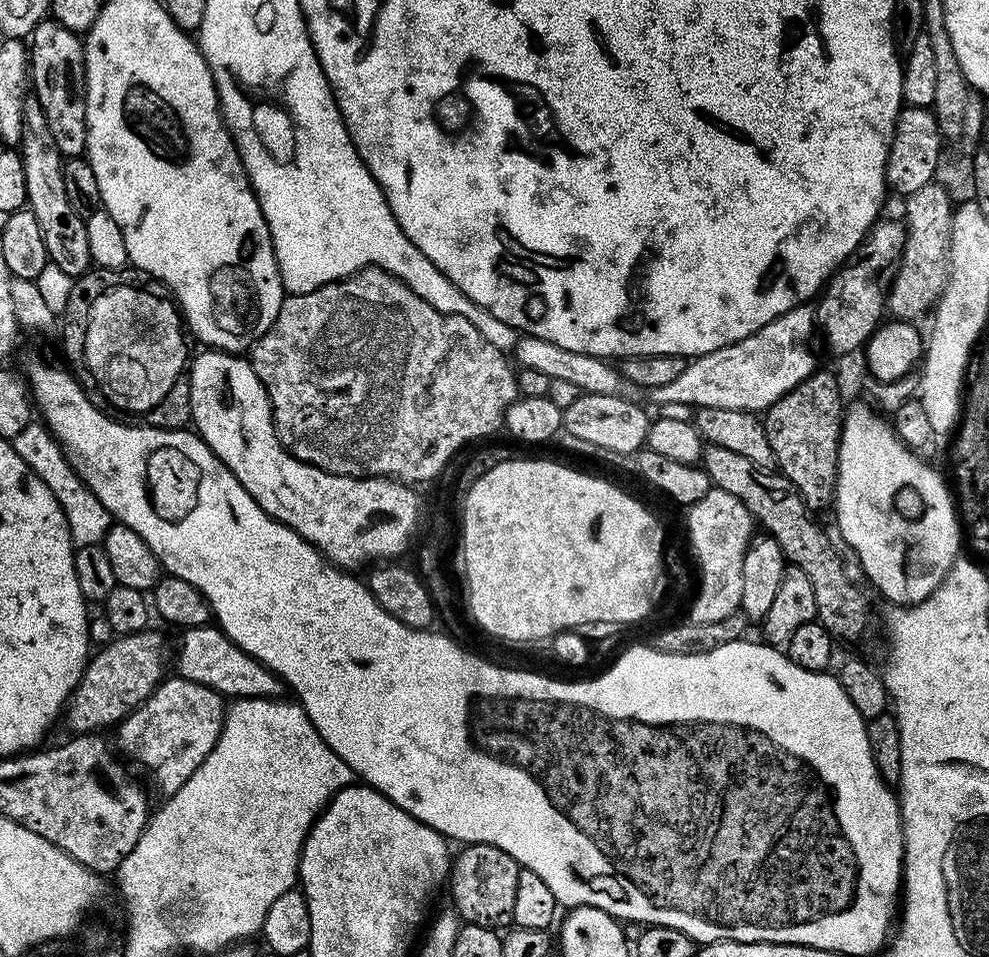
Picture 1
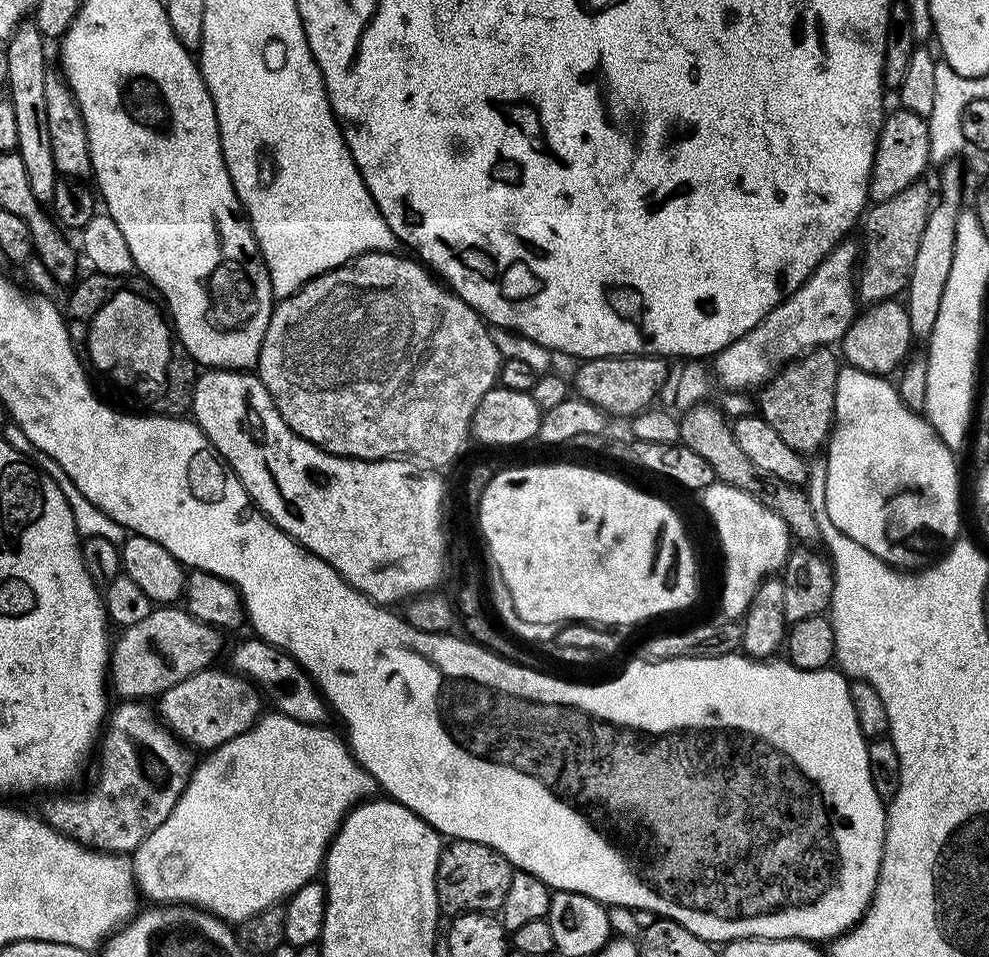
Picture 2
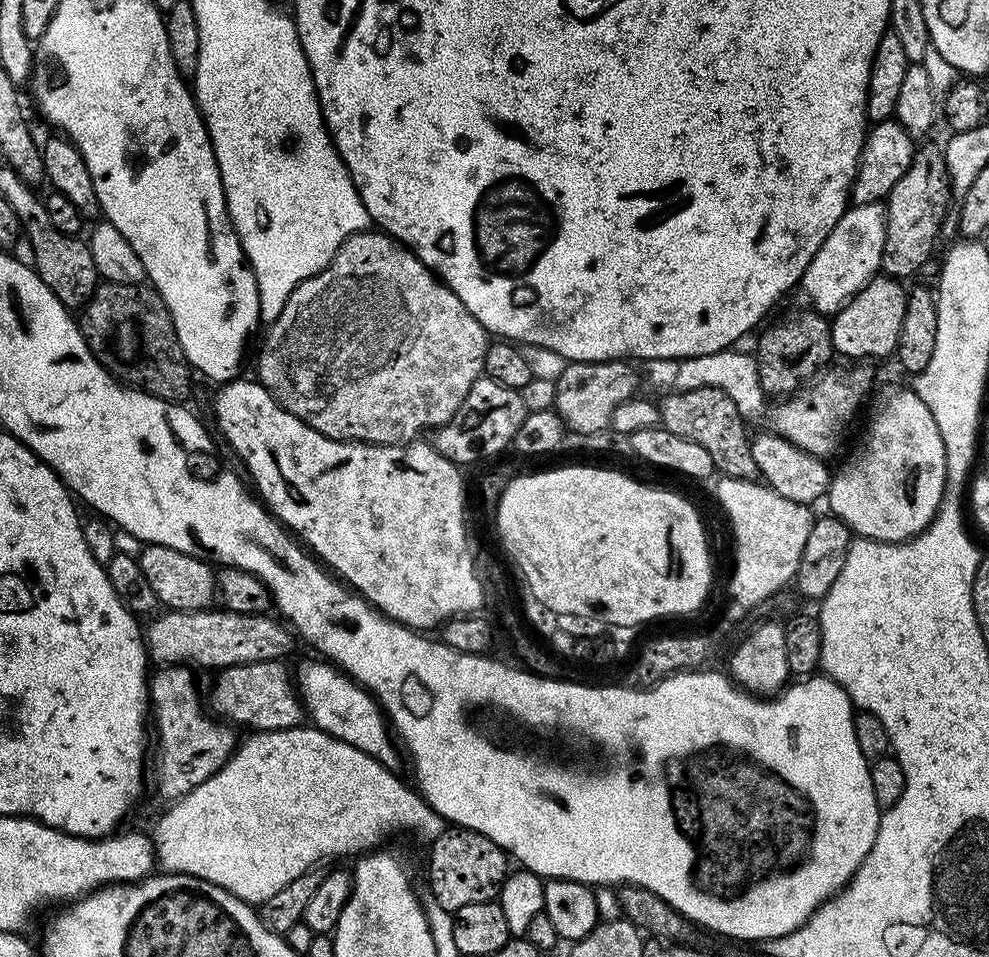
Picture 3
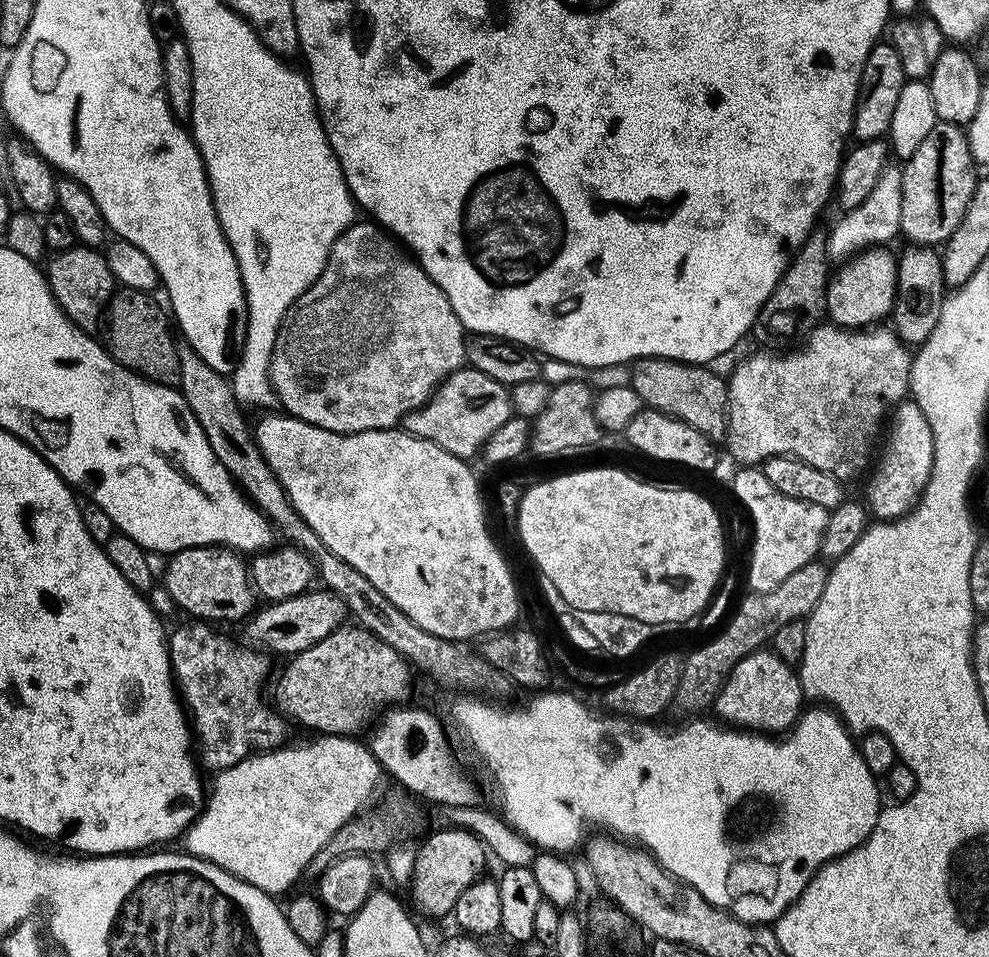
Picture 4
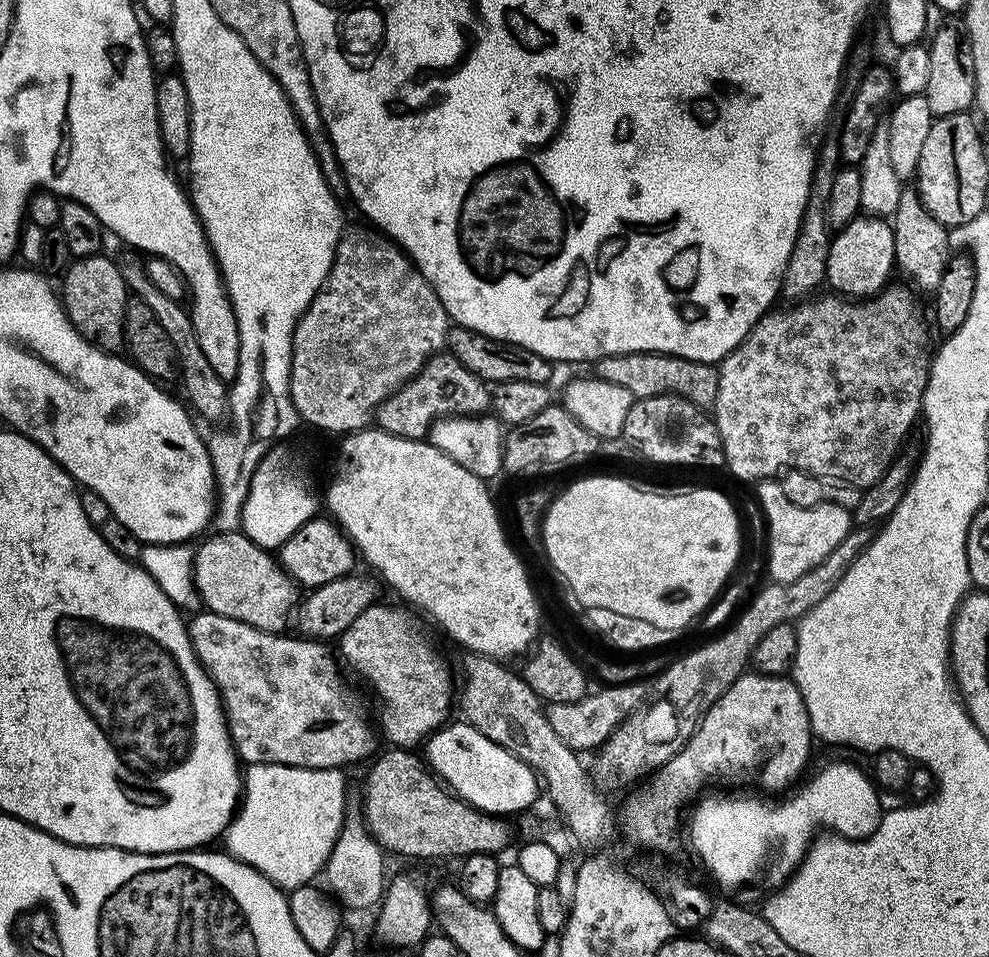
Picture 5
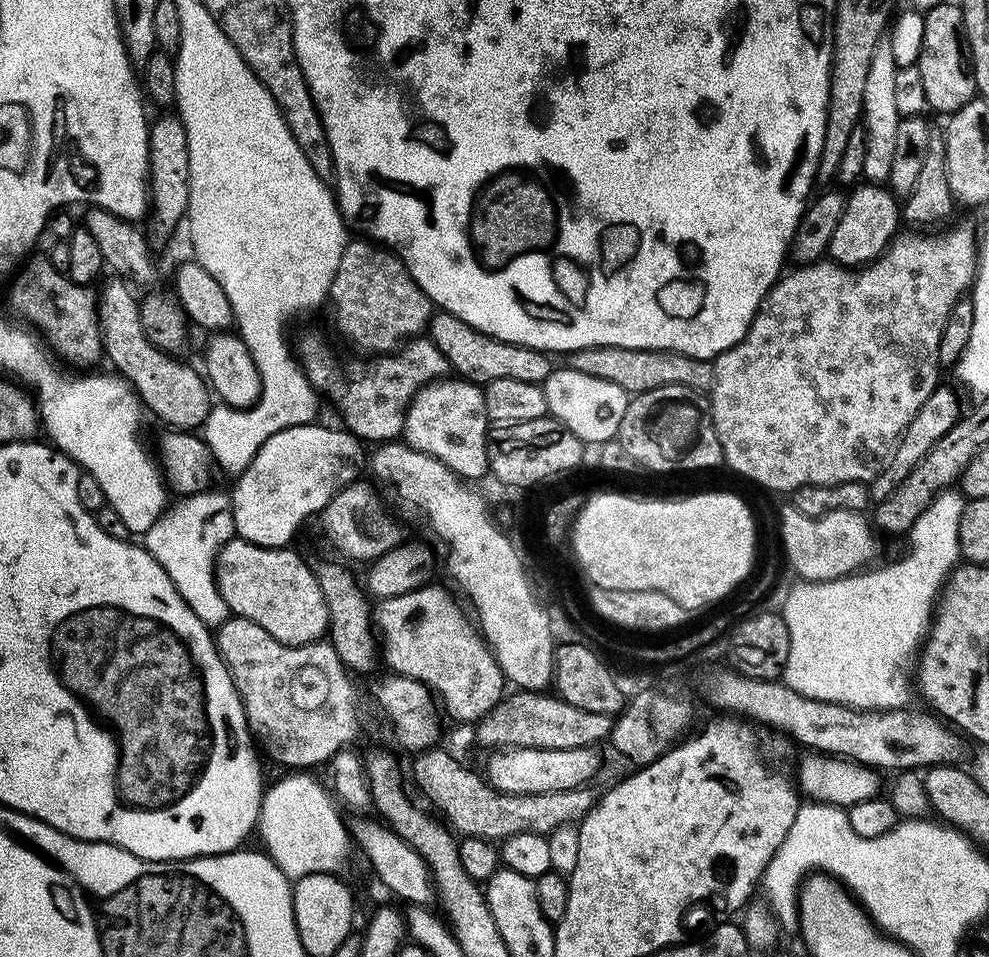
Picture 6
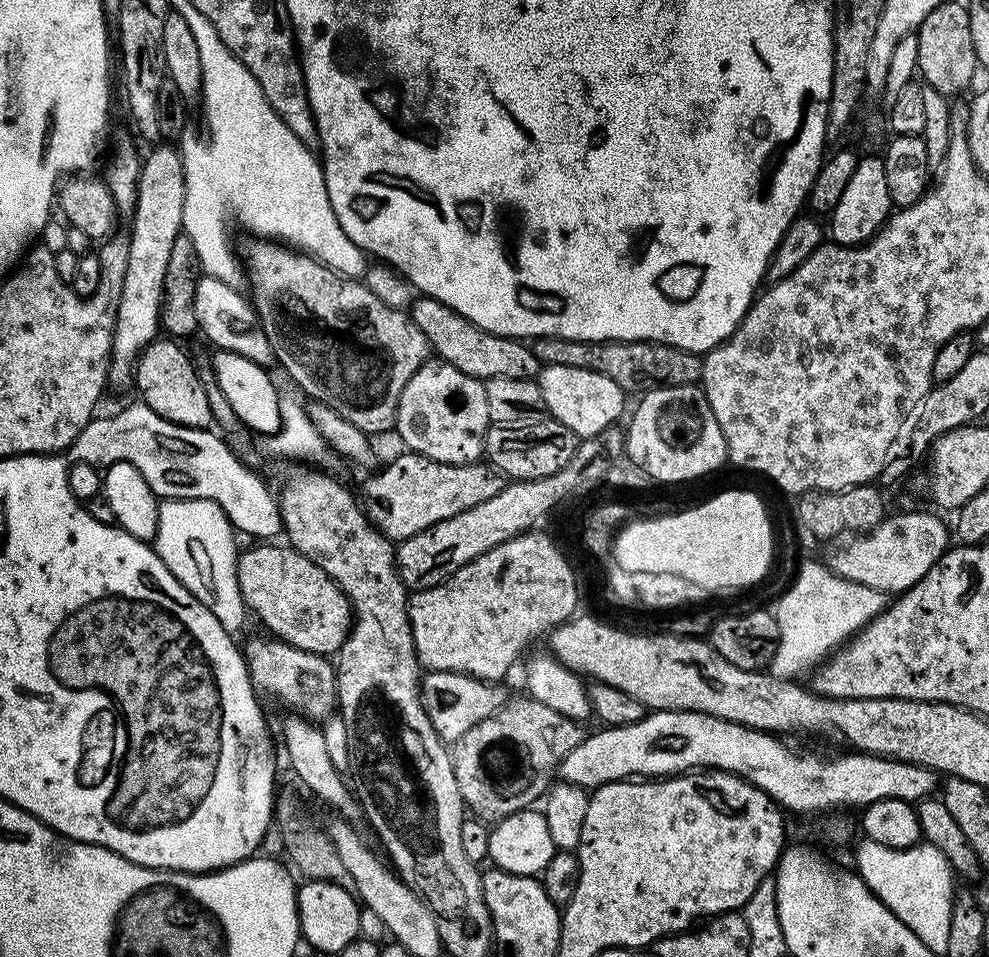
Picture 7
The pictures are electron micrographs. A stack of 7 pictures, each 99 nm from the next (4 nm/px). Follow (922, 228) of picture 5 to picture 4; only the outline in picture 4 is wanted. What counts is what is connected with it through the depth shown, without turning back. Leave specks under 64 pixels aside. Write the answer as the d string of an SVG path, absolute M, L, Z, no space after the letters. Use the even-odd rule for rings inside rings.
M908 246L908 249L903 253L899 253L896 269L898 270L898 286L896 287L896 305L892 307L892 314L890 317L891 327L894 329L896 336L900 341L909 346L919 346L927 342L930 334L934 334L934 326L938 326L938 318L942 318L942 306L946 299L946 285L944 283L944 275L942 274L942 262L940 261L941 253L932 246Z

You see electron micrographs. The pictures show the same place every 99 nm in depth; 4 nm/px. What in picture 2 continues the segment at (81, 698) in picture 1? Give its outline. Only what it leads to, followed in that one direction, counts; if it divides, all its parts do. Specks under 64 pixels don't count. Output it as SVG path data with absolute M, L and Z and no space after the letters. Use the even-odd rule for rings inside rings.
M180 606L153 607L142 622L123 629L119 635L110 648L110 688L115 695L117 692L117 697L126 700L159 698L163 692L170 690L170 686L178 686L178 682L198 674L203 668L213 667L217 663L216 655L224 648L221 629L194 618Z

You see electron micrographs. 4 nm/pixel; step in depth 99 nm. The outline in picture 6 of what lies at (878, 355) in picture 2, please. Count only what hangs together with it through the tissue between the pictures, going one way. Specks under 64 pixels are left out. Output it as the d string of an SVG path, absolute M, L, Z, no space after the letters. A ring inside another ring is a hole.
M880 182L861 183L853 187L847 197L846 210L842 210L842 222L838 222L838 230L834 230L834 235L830 237L828 256L843 268L863 268L865 264L877 260L897 235L902 224L902 204Z

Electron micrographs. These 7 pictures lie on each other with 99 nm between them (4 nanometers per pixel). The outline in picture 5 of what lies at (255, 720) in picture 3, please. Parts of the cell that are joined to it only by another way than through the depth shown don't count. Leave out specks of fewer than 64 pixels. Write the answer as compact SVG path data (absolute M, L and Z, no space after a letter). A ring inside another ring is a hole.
M377 602L369 608L362 608L358 618L354 618L354 622L350 622L350 626L338 638L338 645L340 644L339 655L342 660L344 655L343 663L348 663L381 700L378 728L383 739L385 736L390 742L388 744L397 749L412 750L423 745L436 729L444 727L449 719L448 707L454 704L454 690L452 694L452 672L448 669L447 662L440 657L439 650L428 641L427 634L420 629L419 622L415 620L417 617L407 607L399 607Z

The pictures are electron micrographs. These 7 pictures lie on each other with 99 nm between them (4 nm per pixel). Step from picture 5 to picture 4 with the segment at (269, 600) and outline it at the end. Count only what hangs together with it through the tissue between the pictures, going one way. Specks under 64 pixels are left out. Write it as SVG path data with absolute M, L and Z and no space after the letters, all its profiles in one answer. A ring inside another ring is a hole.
M213 546L210 548L187 548L181 552L173 552L167 557L166 567L162 573L162 584L168 591L168 596L184 612L189 612L189 617L205 622L217 622L216 620L243 621L252 615L254 605L258 597L252 587L252 581L248 578L248 564L241 553L231 548Z

